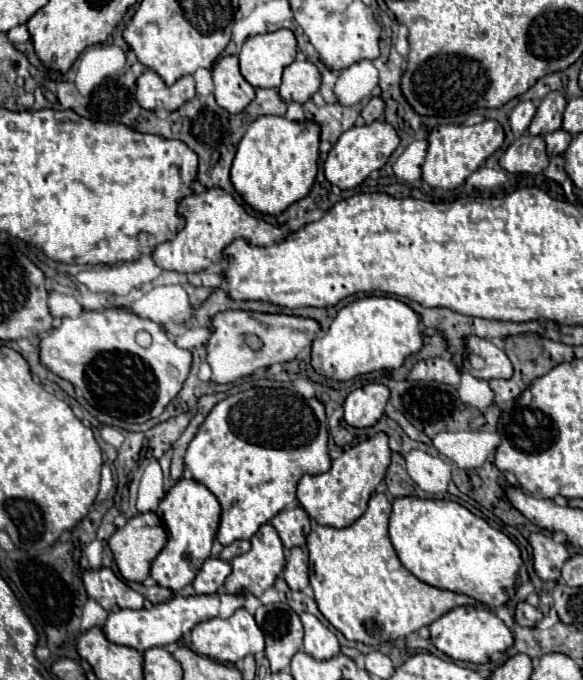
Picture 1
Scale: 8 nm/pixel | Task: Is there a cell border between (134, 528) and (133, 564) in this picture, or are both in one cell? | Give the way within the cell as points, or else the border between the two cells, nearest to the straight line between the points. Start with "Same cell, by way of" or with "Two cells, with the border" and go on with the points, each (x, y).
Same cell, by way of (133, 546)

